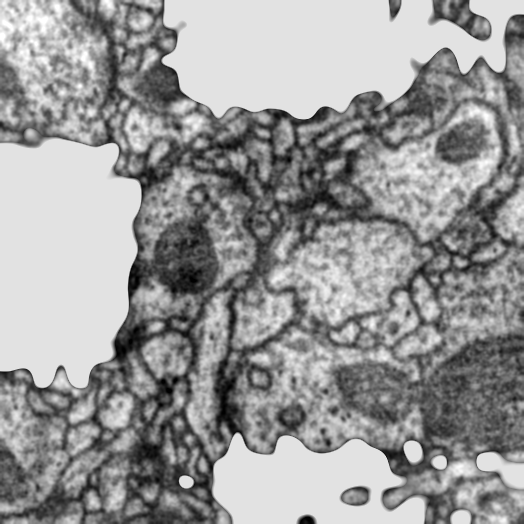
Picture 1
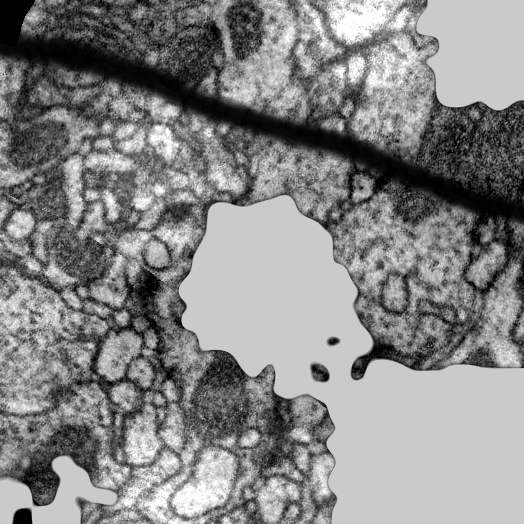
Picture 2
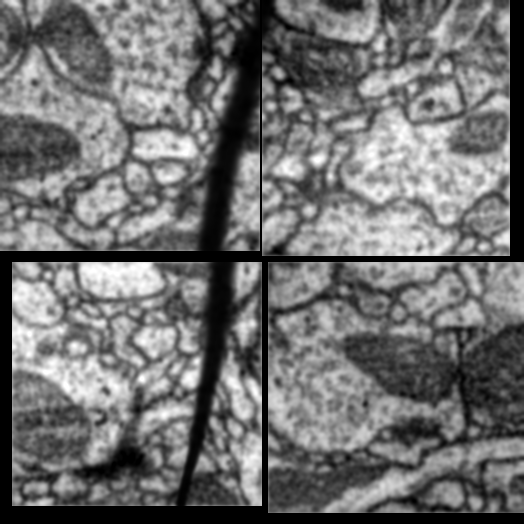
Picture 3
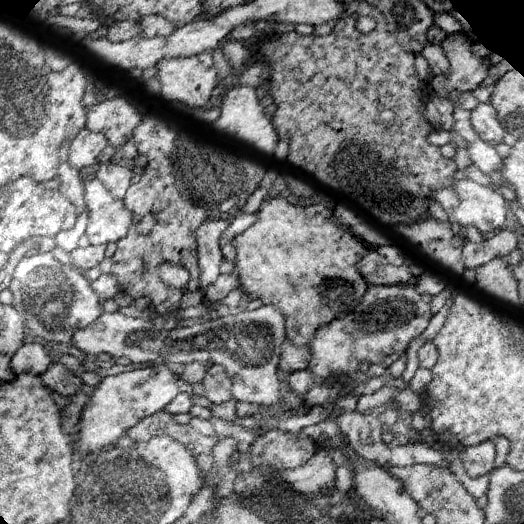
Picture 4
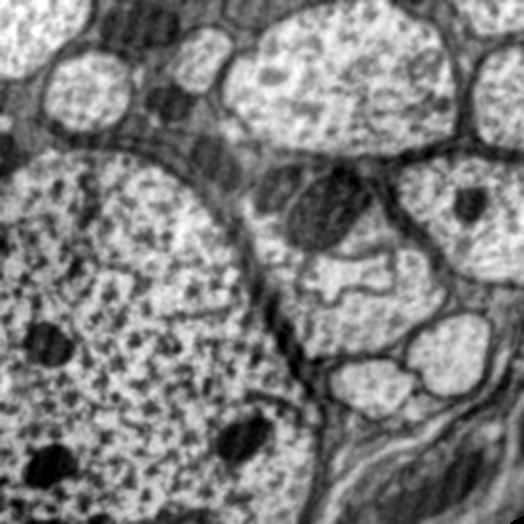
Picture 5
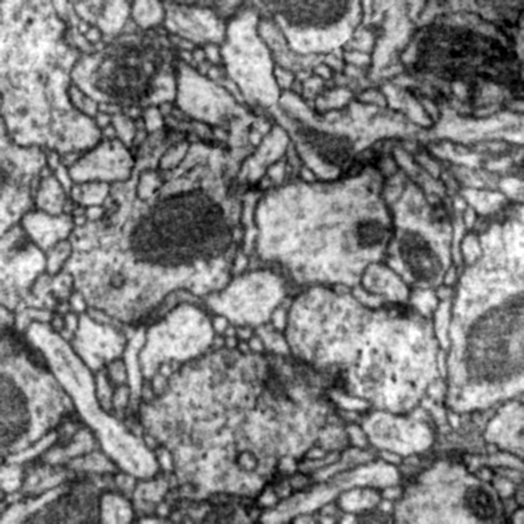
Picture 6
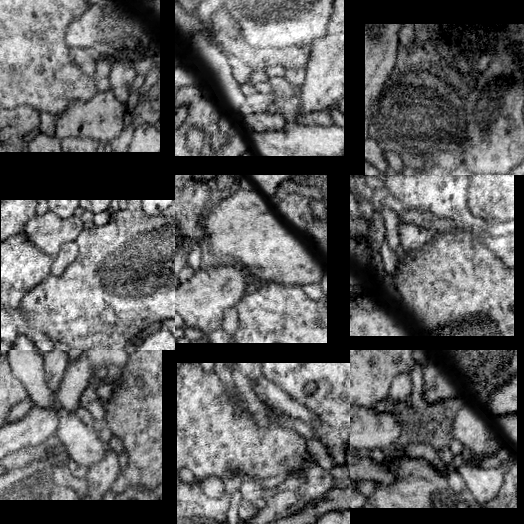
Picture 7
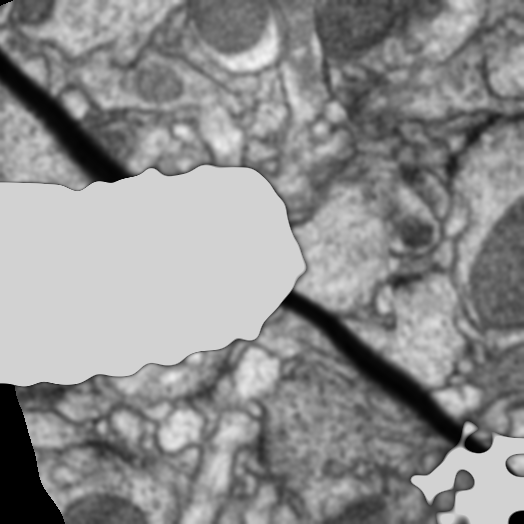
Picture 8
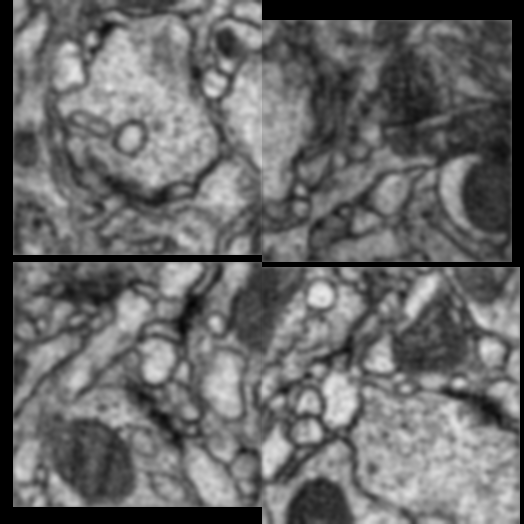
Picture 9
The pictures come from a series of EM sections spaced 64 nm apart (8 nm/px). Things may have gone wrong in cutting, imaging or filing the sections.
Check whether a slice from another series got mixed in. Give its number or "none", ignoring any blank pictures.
5

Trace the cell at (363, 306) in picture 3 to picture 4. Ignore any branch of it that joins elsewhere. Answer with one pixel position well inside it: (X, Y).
(375, 267)

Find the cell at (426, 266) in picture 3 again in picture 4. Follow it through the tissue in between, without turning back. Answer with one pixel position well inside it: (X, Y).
(303, 259)

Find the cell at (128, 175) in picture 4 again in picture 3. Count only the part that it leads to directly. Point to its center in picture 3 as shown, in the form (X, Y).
(171, 172)

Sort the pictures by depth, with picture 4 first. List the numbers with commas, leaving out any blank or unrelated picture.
4, 6, 7, 8, 9, 2, 1, 3

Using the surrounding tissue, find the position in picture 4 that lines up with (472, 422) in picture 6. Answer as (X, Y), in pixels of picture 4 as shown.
(520, 270)

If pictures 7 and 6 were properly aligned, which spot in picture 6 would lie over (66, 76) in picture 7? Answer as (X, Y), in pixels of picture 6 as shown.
(74, 118)

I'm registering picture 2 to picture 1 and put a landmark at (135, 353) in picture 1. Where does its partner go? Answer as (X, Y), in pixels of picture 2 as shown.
(290, 420)

